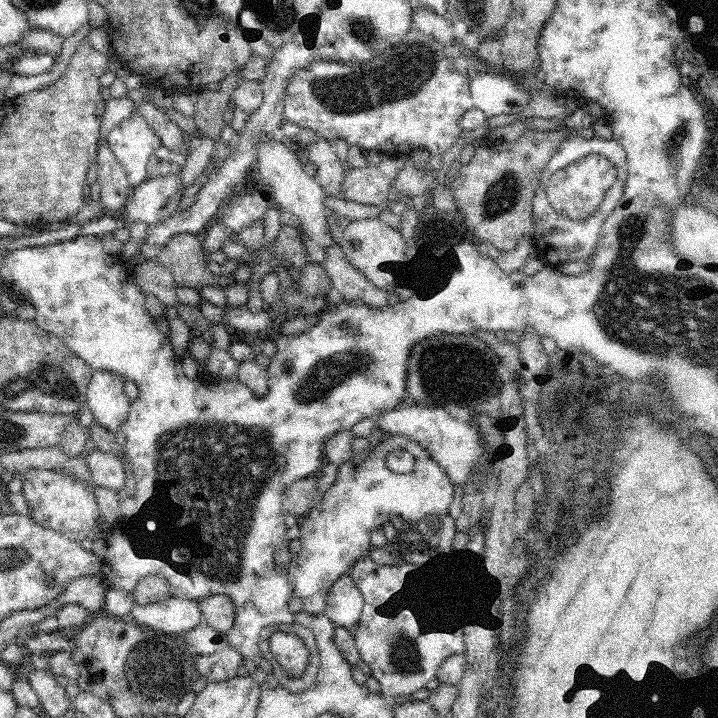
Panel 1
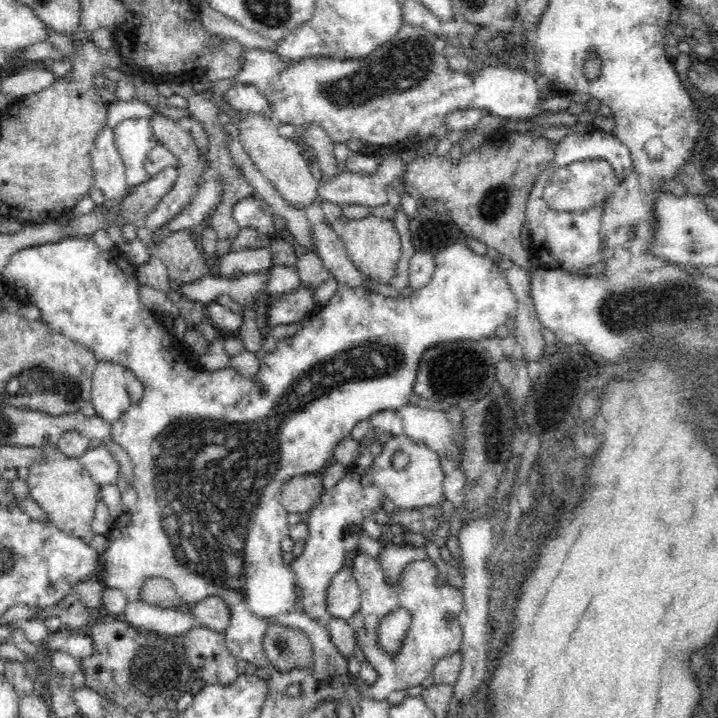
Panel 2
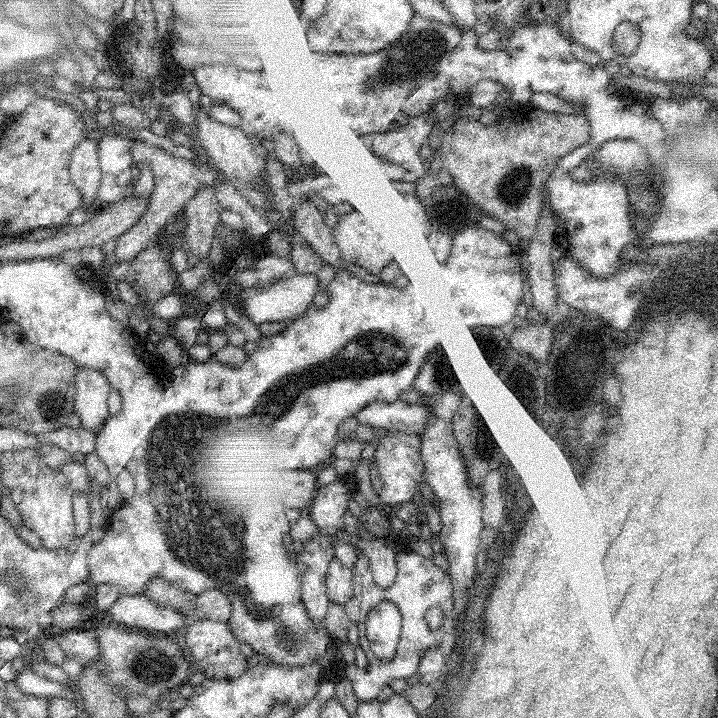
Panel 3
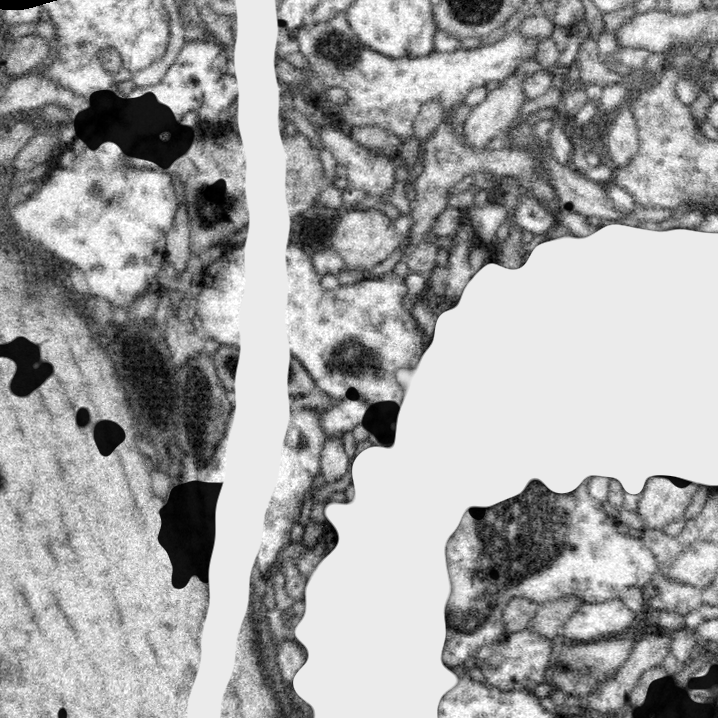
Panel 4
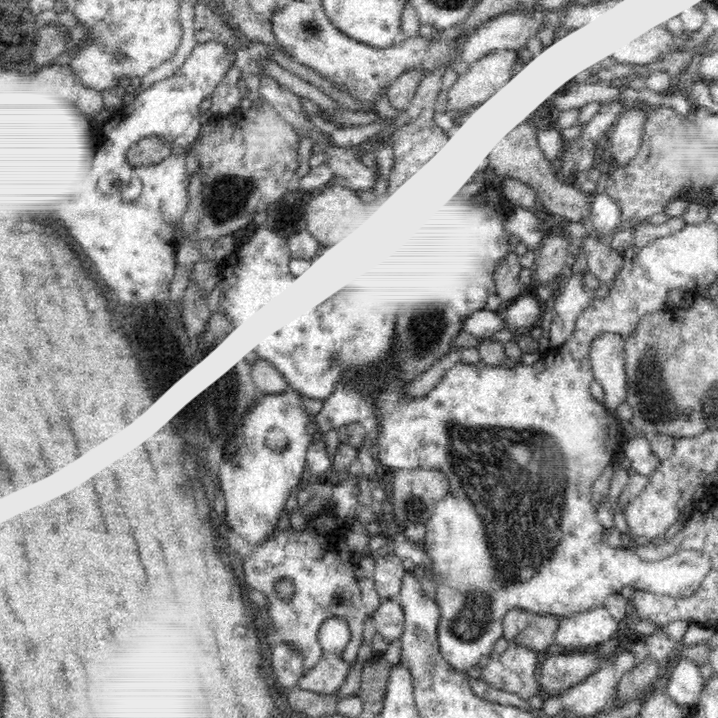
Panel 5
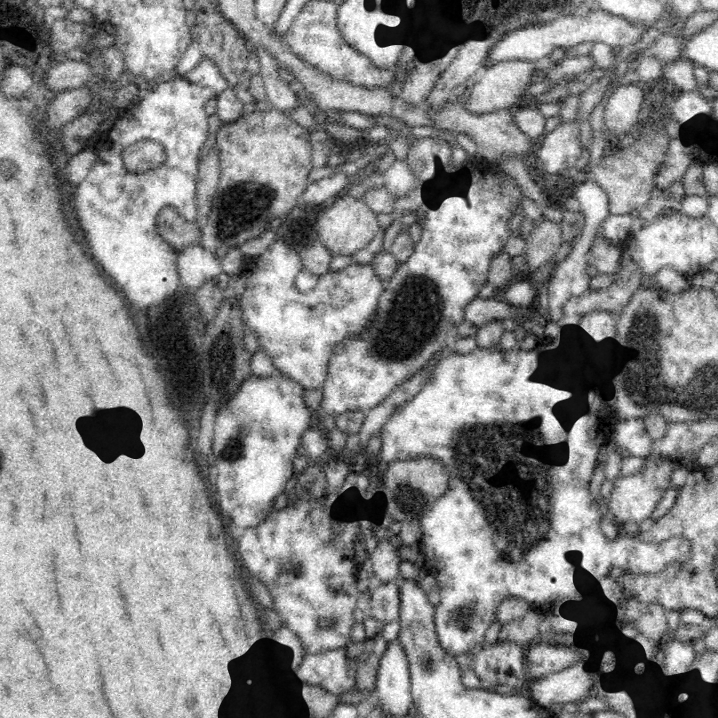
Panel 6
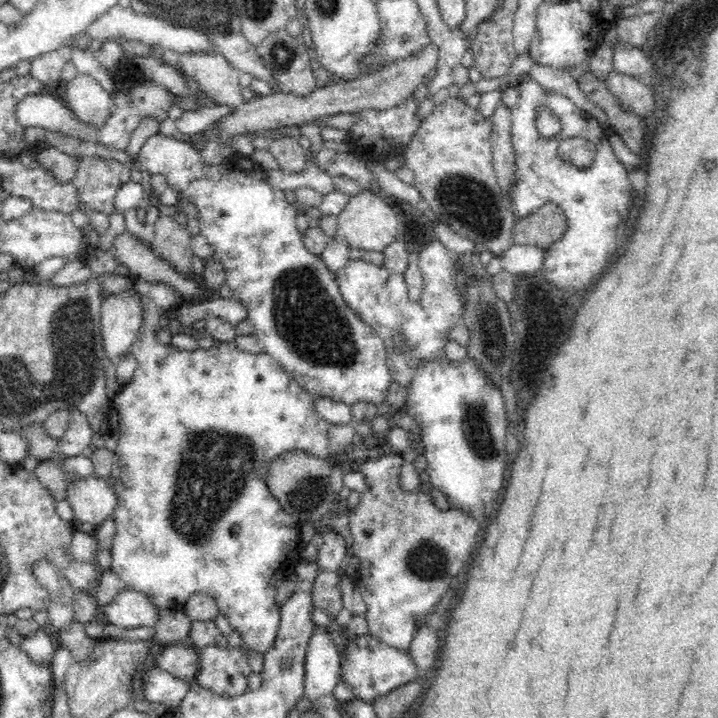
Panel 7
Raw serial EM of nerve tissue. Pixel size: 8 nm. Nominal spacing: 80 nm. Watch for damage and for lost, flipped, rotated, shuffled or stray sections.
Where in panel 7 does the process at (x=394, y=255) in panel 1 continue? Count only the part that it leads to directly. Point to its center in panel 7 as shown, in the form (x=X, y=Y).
(x=368, y=223)

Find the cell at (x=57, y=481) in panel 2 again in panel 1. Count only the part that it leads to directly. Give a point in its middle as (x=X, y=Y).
(x=58, y=499)

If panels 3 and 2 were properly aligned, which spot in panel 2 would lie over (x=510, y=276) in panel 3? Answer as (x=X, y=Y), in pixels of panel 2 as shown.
(x=490, y=293)

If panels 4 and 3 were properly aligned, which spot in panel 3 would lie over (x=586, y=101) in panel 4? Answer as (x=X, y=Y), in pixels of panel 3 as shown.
(x=121, y=116)

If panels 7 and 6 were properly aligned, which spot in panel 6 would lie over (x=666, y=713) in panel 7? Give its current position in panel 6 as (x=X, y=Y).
(x=51, y=713)

